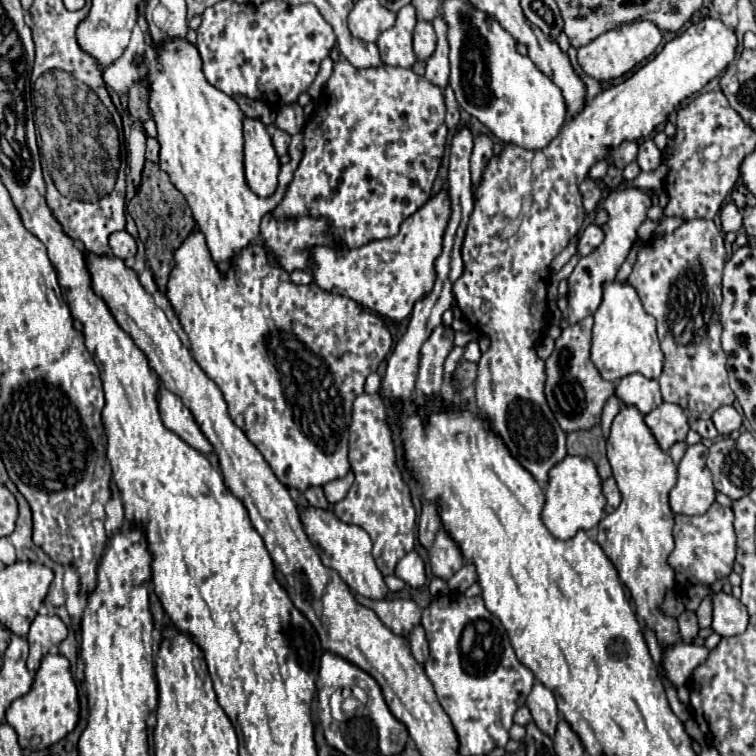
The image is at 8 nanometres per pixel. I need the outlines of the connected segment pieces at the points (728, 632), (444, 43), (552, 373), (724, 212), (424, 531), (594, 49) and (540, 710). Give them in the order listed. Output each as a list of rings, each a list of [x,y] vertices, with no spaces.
[[[726,593],[714,595],[714,621],[712,629],[722,637],[732,637],[744,633],[748,627],[748,609],[734,597]]]
[[[438,15],[434,21],[434,31],[438,35],[438,45],[432,57],[426,61],[426,79],[438,87],[446,87],[450,65],[448,65],[448,23],[444,23],[444,17]]]
[[[592,317],[582,319],[576,325],[562,329],[554,343],[552,355],[544,361],[546,365],[546,399],[548,405],[566,433],[592,429],[600,423],[602,407],[608,397],[614,395],[614,383],[600,377],[594,363],[590,361],[592,345]]]
[[[726,203],[720,209],[720,219],[722,219],[722,231],[740,231],[742,227],[742,213],[734,203]]]
[[[422,501],[422,515],[418,523],[418,543],[424,549],[430,549],[438,529],[440,529],[440,519],[438,519],[436,505],[432,505],[430,501]]]
[[[636,21],[620,25],[612,31],[606,31],[604,35],[598,35],[592,43],[578,49],[578,63],[584,69],[586,75],[598,79],[598,81],[610,81],[616,77],[622,77],[624,73],[632,71],[638,63],[652,57],[656,47],[662,41],[662,31],[648,21]]]
[[[540,681],[534,683],[528,699],[526,699],[526,707],[532,713],[532,721],[546,733],[546,735],[554,735],[556,725],[558,725],[558,709],[556,709],[556,699],[552,695],[550,689],[546,689]]]

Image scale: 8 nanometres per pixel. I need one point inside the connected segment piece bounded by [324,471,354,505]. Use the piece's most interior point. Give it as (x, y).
(335, 491)

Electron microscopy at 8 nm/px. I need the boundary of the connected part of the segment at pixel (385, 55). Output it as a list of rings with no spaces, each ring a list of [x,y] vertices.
[[[406,5],[396,13],[394,27],[390,27],[378,37],[376,45],[386,65],[398,65],[398,67],[414,65],[416,61],[416,55],[412,51],[414,25],[416,25],[416,9],[412,5]]]

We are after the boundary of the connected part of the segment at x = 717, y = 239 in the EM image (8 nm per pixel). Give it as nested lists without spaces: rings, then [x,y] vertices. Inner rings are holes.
[[[694,219],[694,221],[684,221],[672,235],[664,235],[646,243],[638,253],[634,269],[628,277],[628,281],[634,285],[634,289],[640,295],[644,311],[654,315],[658,321],[658,339],[660,339],[660,349],[664,351],[664,371],[658,379],[662,397],[668,403],[680,405],[686,417],[690,419],[690,423],[696,419],[710,419],[712,411],[716,411],[722,405],[732,405],[736,399],[734,391],[728,385],[726,355],[722,353],[720,347],[722,325],[718,321],[720,315],[718,311],[722,303],[720,285],[722,285],[724,263],[726,263],[726,247],[714,221]]]

